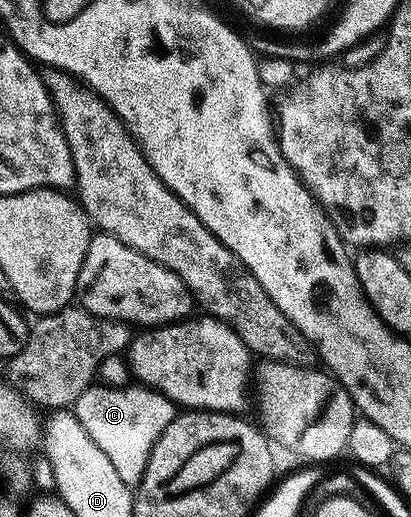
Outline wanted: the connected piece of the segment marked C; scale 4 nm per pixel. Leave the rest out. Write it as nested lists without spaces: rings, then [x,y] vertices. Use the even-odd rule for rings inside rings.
[[[93,384],[82,392],[82,396],[78,396],[74,413],[82,428],[86,428],[90,440],[106,452],[118,476],[122,476],[129,488],[135,488],[140,485],[146,472],[154,444],[173,425],[174,403],[148,384],[132,384],[125,389]]]

